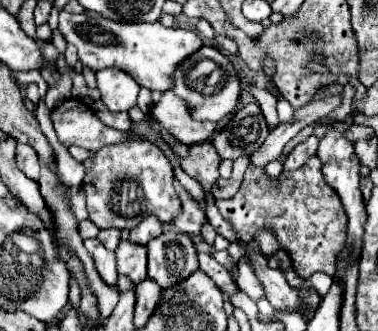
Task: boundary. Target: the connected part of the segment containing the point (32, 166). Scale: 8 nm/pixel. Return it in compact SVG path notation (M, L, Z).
M18 143L18 147L16 147L16 165L28 179L38 181L38 177L40 177L40 163L38 163L38 155L36 155L34 147Z

